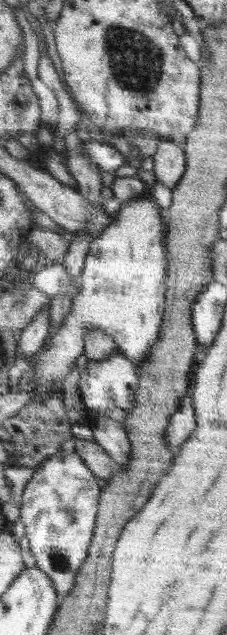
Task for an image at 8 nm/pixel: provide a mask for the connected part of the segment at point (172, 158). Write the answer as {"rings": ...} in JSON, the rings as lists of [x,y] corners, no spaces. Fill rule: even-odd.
{"rings":[[[171,139],[161,141],[161,147],[153,155],[153,159],[155,159],[155,177],[157,177],[159,185],[169,187],[173,191],[187,173],[185,147],[179,147]]]}

